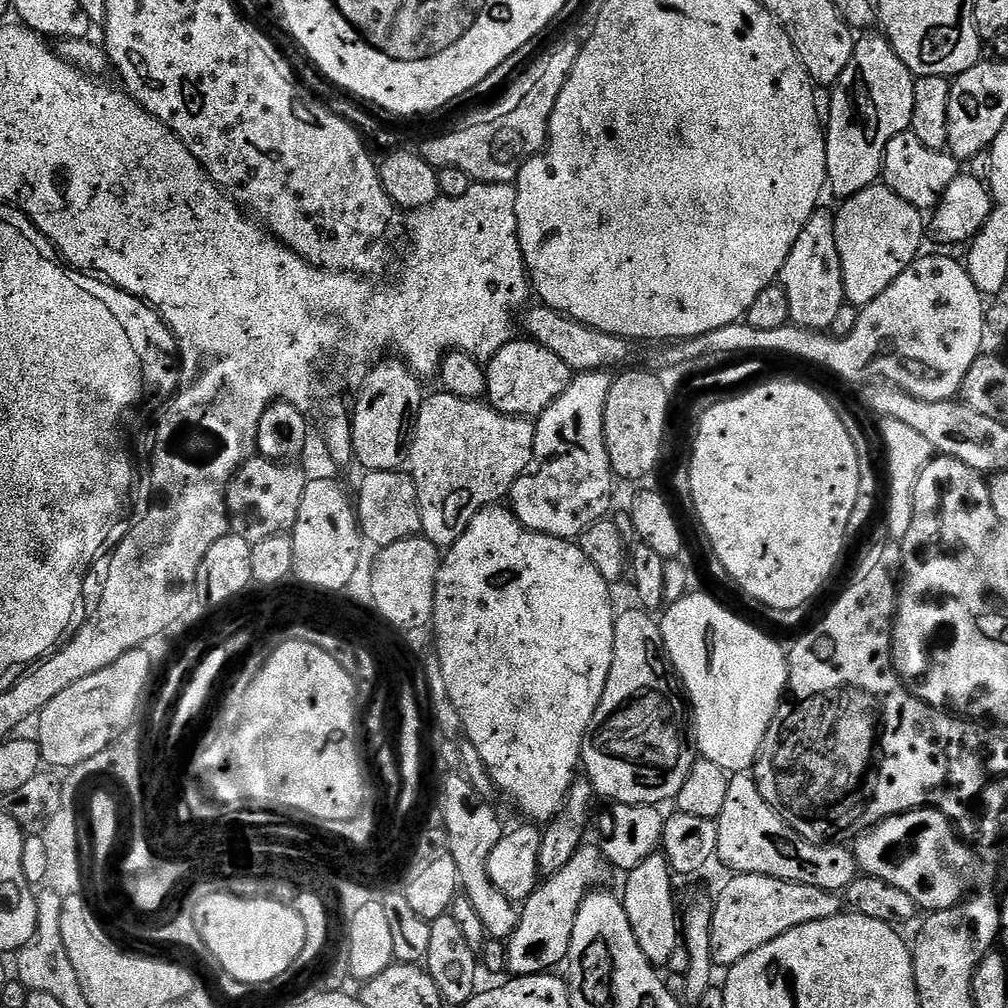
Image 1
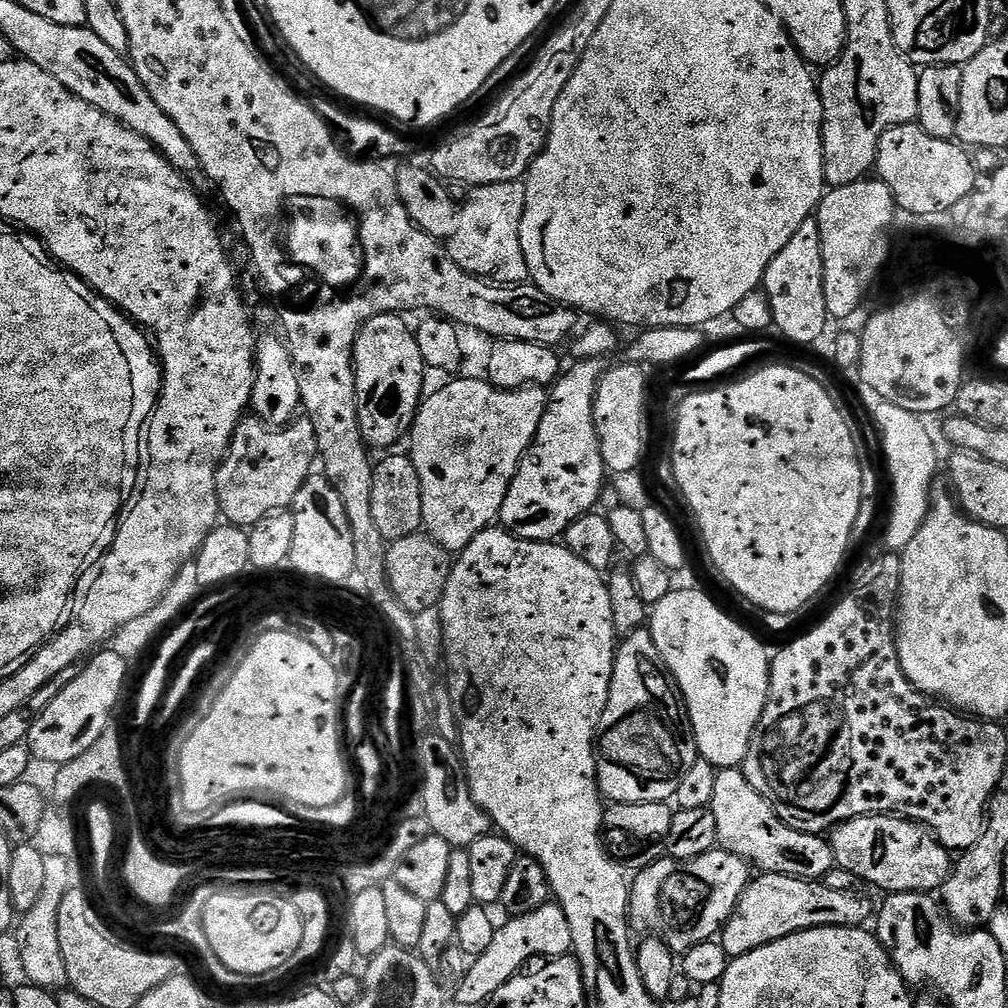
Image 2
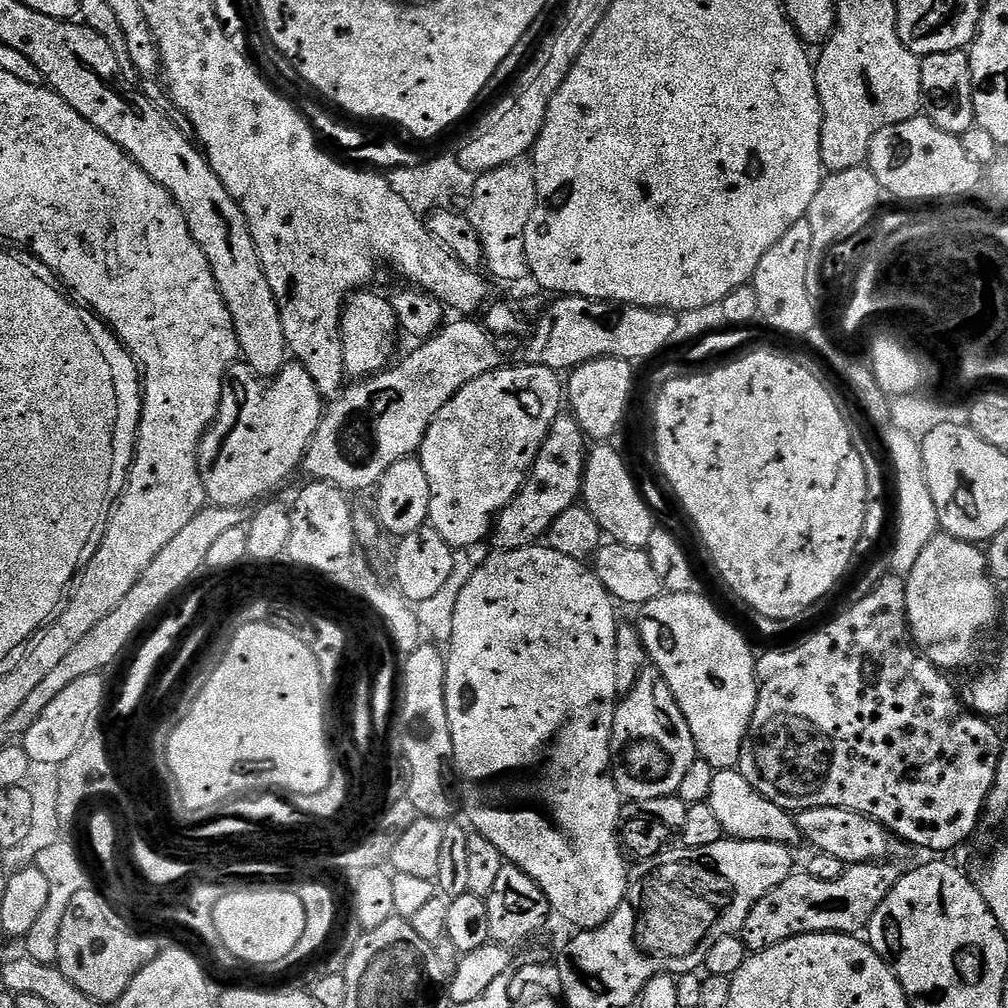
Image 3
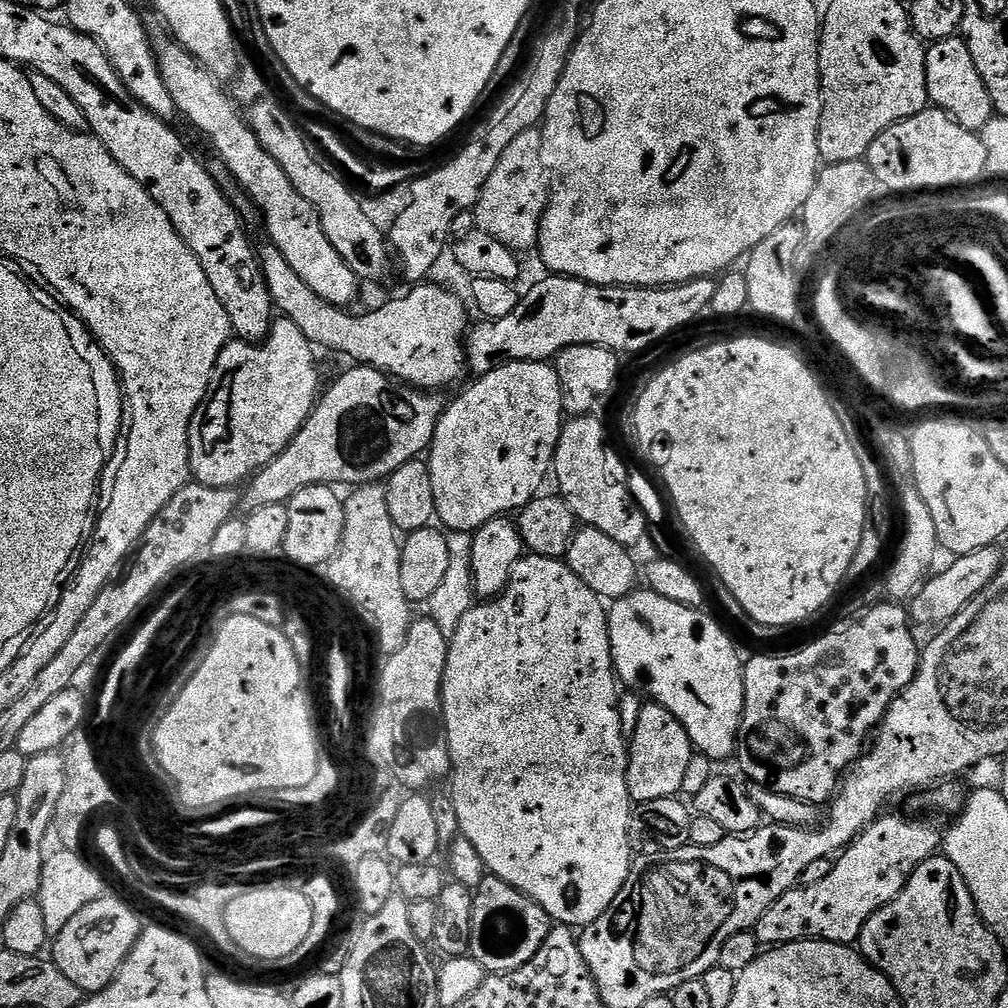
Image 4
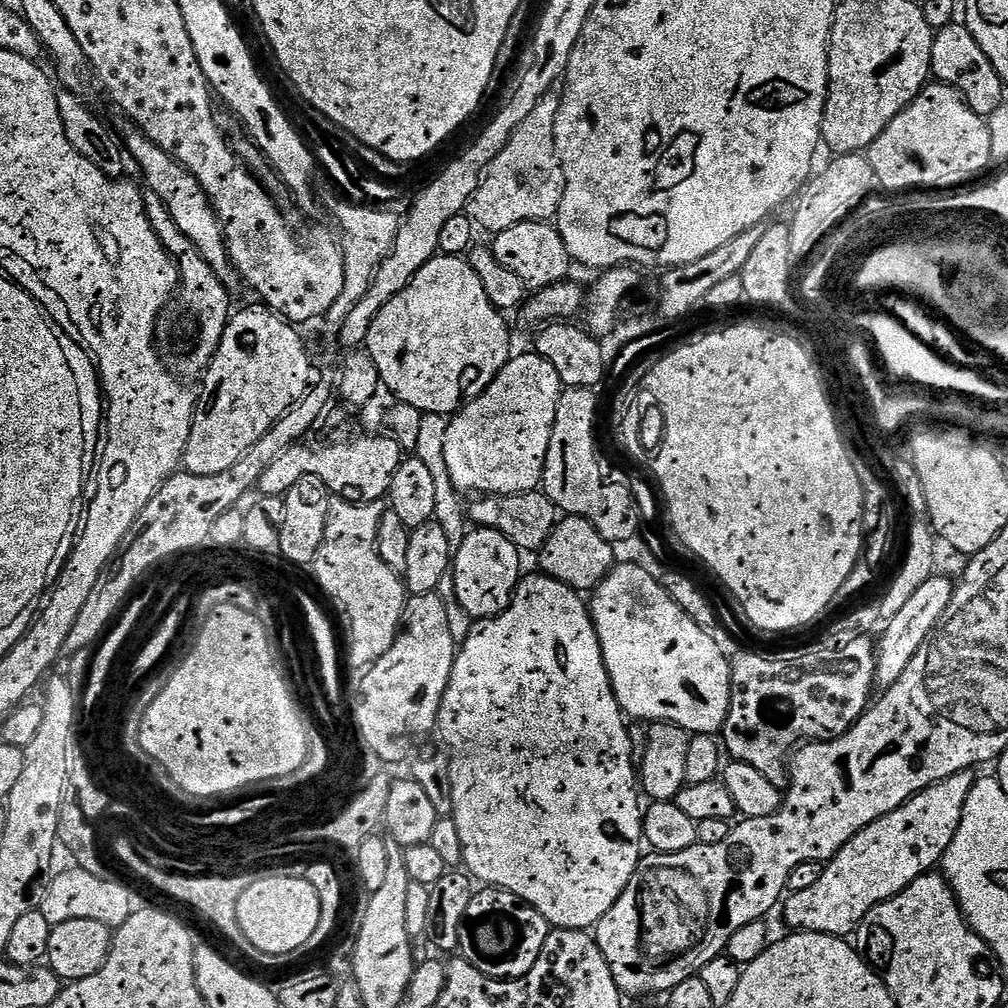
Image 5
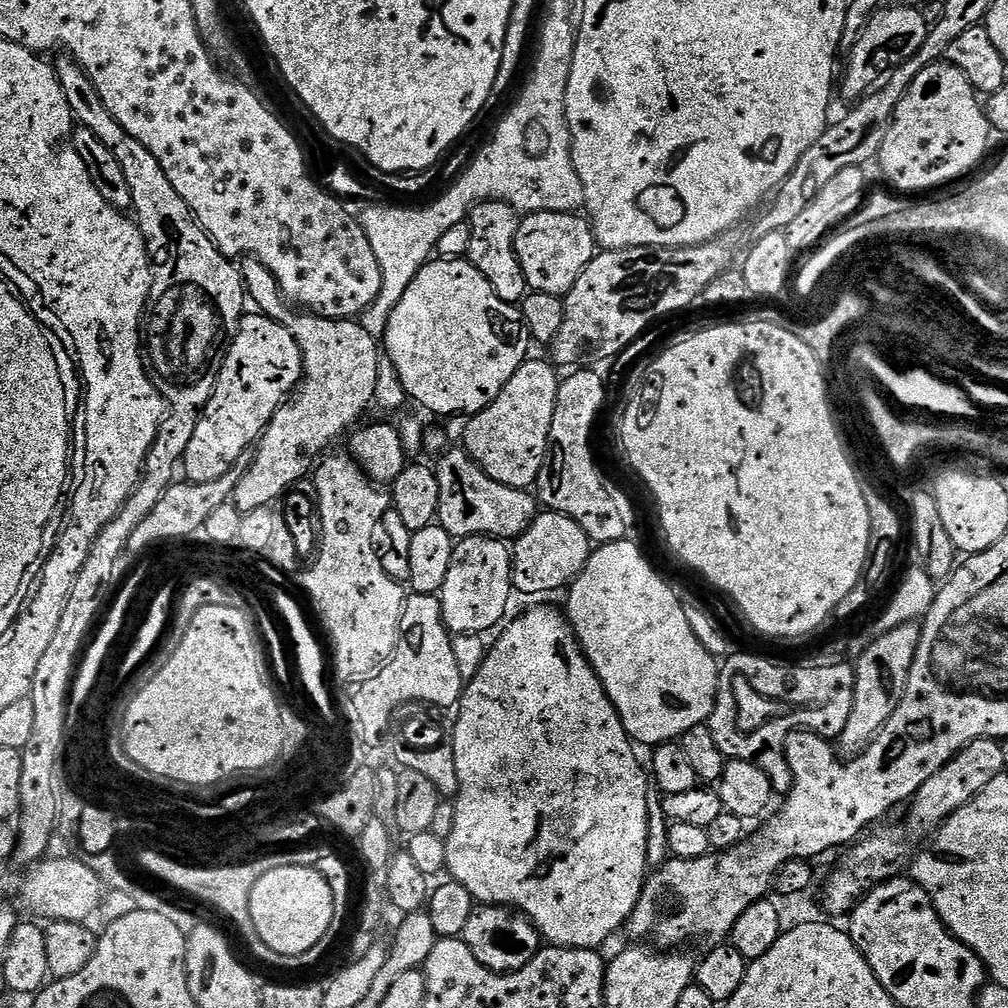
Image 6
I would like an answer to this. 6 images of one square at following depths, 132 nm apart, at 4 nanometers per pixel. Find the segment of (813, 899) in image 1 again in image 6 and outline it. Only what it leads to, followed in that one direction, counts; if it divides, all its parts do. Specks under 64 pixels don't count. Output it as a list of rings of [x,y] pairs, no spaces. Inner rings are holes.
[[[975,740],[954,759],[946,762],[946,766],[942,766],[942,770],[938,770],[938,774],[934,774],[930,782],[926,782],[917,790],[910,804],[912,809],[909,810],[904,824],[898,825],[897,828],[888,828],[885,832],[876,832],[873,836],[865,835],[855,843],[828,880],[824,892],[825,910],[832,916],[847,917],[872,889],[907,873],[918,855],[918,849],[925,843],[923,840],[927,838],[928,832],[929,836],[935,833],[949,816],[953,816],[978,793],[986,790],[986,786],[990,786],[994,778],[1005,775],[1004,747],[999,740]]]

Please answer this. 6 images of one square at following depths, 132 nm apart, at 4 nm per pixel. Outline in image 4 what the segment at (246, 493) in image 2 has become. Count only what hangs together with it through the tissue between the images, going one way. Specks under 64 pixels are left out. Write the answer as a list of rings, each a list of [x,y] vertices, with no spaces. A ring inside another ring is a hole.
[[[283,318],[277,319],[273,323],[272,330],[265,340],[249,342],[233,338],[228,341],[222,354],[218,354],[218,362],[212,375],[212,387],[208,389],[208,397],[200,403],[200,411],[194,414],[194,418],[190,422],[188,449],[190,450],[190,466],[192,467],[191,479],[195,483],[214,486],[215,488],[236,488],[251,480],[261,468],[266,467],[274,458],[278,458],[278,454],[282,454],[282,450],[286,450],[288,443],[294,439],[298,430],[302,430],[302,426],[308,421],[308,416],[316,407],[318,393],[321,391],[320,372],[316,369],[316,356],[312,351],[314,351],[314,345],[306,338],[306,334],[302,334],[302,330],[298,330],[298,326],[294,326],[294,322]]]

